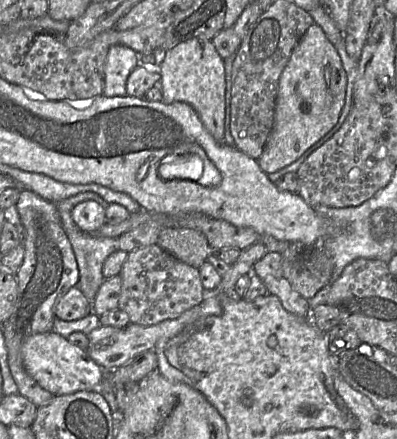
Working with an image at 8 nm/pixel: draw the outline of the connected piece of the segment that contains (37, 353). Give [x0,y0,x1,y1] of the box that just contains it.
[22,331,103,396]

